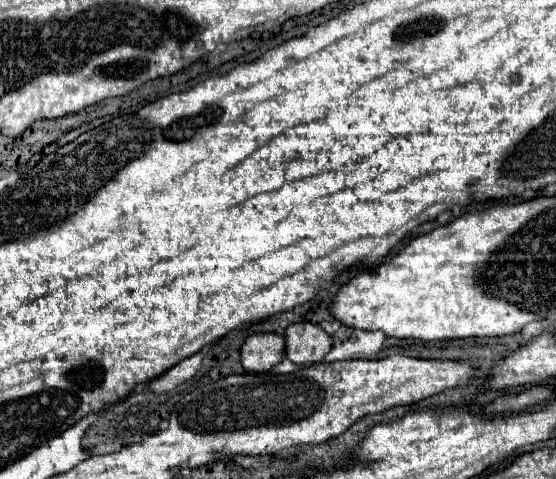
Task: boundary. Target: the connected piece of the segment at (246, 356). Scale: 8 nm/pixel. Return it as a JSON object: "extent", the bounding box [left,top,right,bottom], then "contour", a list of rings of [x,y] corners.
{"extent":[240,332,284,372],"contour":[[[272,332],[250,334],[240,346],[240,362],[244,370],[268,372],[284,358],[284,338]]]}

